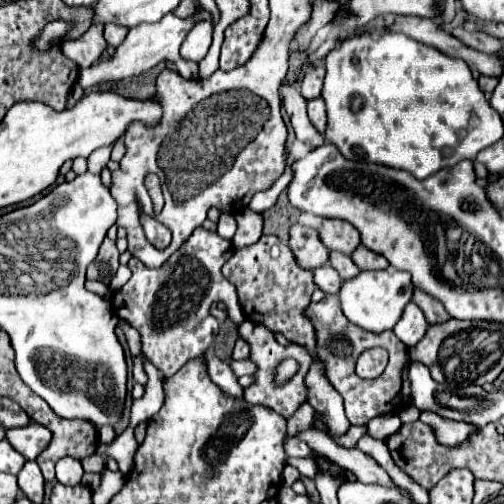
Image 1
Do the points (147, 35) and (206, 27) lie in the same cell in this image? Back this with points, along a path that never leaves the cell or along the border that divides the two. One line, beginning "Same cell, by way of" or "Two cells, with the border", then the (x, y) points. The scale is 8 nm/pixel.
Two cells, with the border (198, 65), (195, 65), (192, 61), (184, 60), (180, 56), (179, 51), (195, 23), (211, 21)

